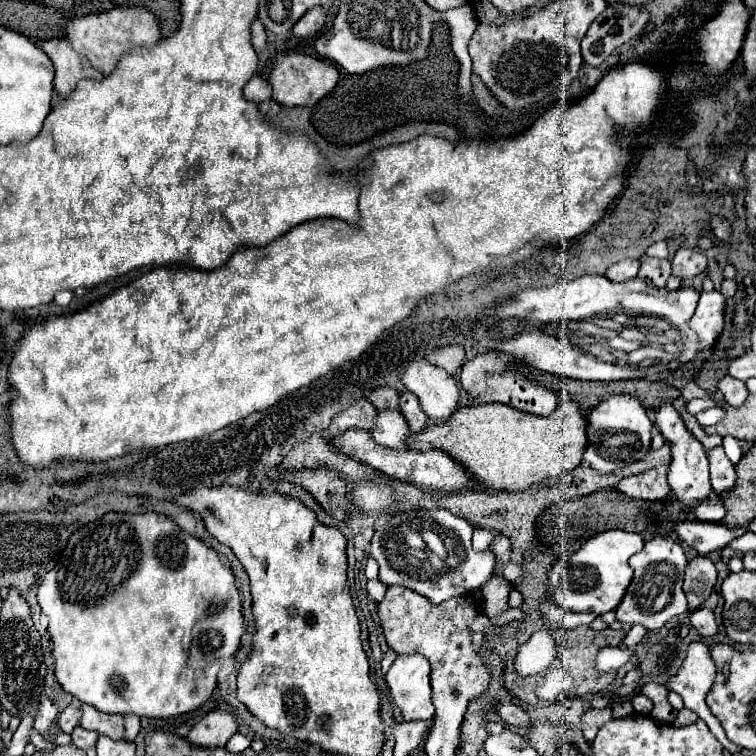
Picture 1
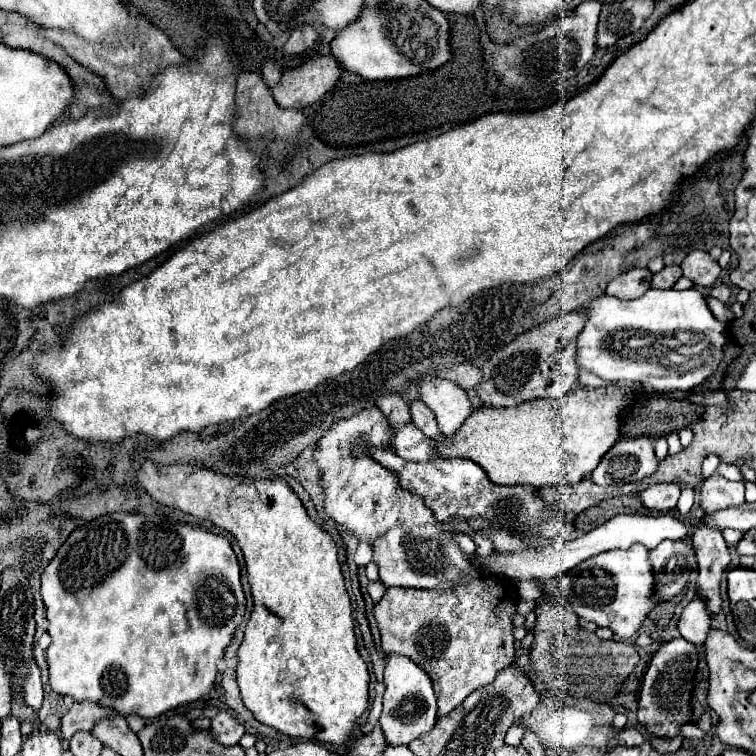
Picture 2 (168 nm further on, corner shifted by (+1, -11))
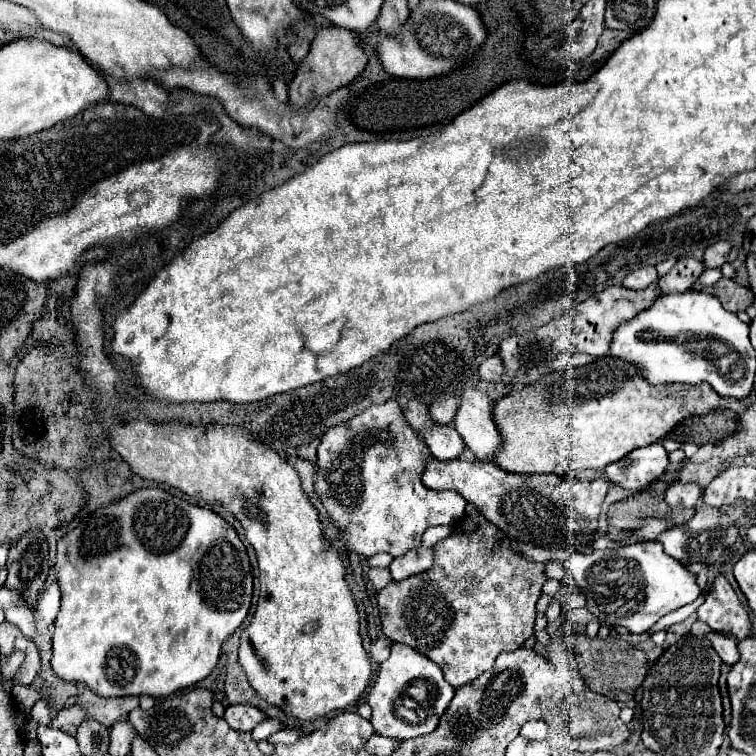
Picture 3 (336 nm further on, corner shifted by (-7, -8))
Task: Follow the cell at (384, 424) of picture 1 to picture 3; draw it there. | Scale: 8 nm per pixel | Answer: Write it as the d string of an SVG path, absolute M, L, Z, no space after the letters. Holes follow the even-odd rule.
M437 425L433 429L421 431L419 435L423 435L423 441L429 445L433 457L439 459L439 461L457 459L465 451L465 441L449 425Z

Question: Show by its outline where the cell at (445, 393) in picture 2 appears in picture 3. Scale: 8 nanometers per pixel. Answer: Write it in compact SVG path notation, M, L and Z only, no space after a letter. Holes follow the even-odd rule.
M465 389L455 417L455 429L475 459L491 461L501 449L501 433L493 421L493 403L479 389Z

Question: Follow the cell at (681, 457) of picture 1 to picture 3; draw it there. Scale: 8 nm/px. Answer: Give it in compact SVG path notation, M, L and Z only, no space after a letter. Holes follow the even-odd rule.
M723 571L715 577L705 603L697 609L699 621L707 623L715 633L727 633L737 641L747 639L751 633L751 619L737 599L733 587L725 579Z

